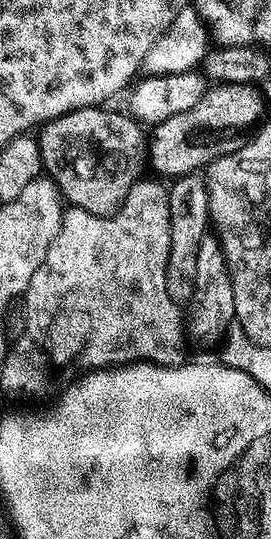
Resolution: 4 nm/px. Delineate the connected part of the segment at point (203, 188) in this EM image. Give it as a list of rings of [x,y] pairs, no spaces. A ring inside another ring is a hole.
[[[202,174],[180,175],[170,184],[167,192],[169,201],[169,265],[165,273],[165,281],[169,289],[169,297],[180,305],[190,304],[193,289],[197,281],[197,249],[201,245],[201,237],[209,234],[209,193],[207,181]]]

